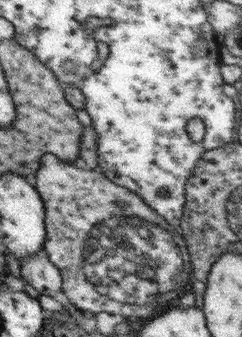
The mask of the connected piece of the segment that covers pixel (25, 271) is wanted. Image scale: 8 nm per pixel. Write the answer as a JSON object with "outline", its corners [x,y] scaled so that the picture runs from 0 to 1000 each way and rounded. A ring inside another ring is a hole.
{"outline":[[[174,748],[87,780],[87,825],[107,831],[157,869],[231,881],[260,861],[248,804],[194,769]]]}

